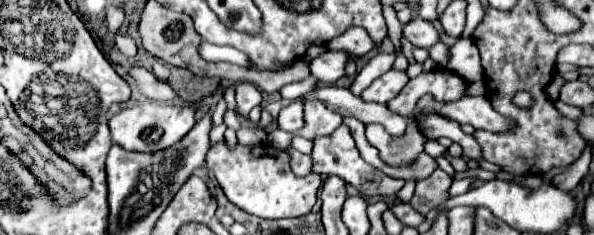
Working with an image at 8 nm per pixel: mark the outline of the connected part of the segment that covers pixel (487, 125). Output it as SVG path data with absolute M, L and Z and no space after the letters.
M423 96L419 100L421 108L441 112L443 116L447 114L459 124L471 124L477 130L487 130L487 132L503 132L503 130L513 130L515 122L509 118L503 118L499 112L491 108L487 102L487 96L467 96L463 100L451 102L451 104L439 104L431 96Z

